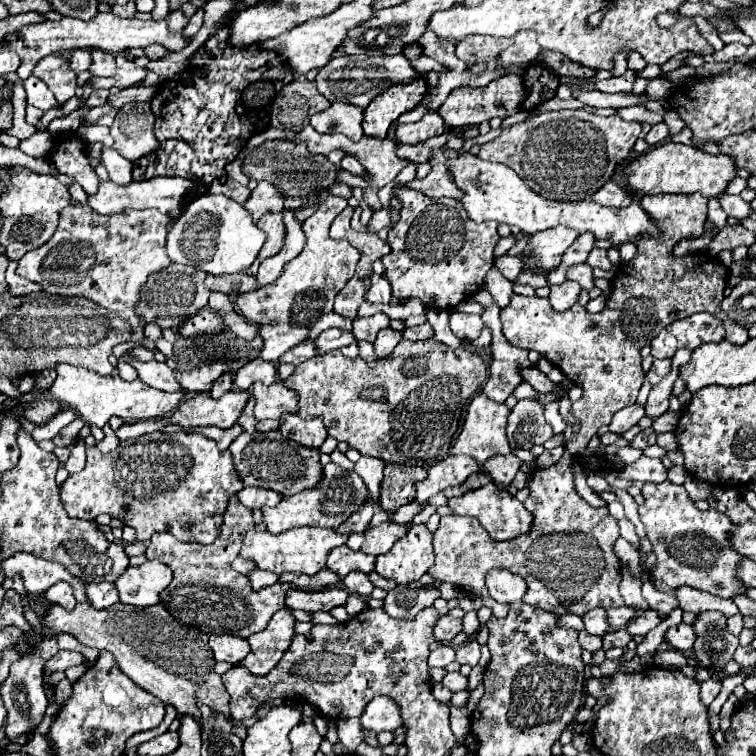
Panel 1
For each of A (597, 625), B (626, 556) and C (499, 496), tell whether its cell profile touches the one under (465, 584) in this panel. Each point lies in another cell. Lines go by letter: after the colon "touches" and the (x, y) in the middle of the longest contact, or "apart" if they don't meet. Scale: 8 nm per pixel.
A: touches (593, 609)
B: touches (615, 553)
C: touches (488, 532)

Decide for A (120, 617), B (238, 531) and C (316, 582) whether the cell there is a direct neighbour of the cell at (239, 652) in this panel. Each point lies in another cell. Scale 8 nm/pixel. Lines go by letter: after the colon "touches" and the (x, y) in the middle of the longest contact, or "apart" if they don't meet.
A: touches (211, 649)
B: touches (229, 634)
C: apart

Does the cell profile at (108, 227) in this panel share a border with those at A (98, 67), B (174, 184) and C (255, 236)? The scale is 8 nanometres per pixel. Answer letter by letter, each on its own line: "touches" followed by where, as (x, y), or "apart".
A: apart
B: touches (129, 208)
C: touches (164, 242)

